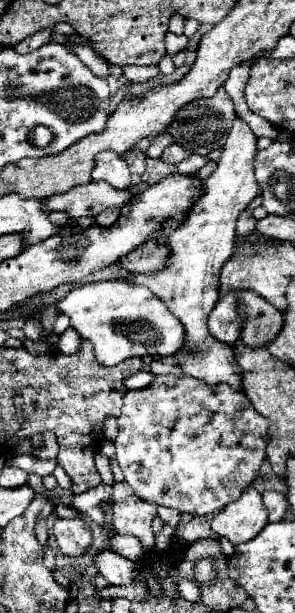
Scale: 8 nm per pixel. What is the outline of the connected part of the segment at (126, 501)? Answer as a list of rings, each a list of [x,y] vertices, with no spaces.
[[[115,484],[111,496],[111,516],[117,534],[133,534],[141,540],[145,552],[155,550],[155,534],[151,522],[157,516],[157,506],[143,502],[127,484]]]

